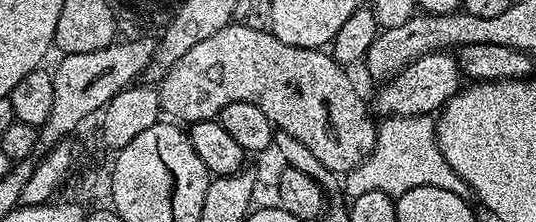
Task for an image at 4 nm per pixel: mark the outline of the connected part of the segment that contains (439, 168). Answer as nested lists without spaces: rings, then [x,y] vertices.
[[[426,113],[382,118],[375,131],[373,151],[345,174],[341,181],[342,192],[354,199],[369,191],[385,191],[398,199],[405,191],[413,191],[413,187],[441,187],[459,197],[467,197],[469,188],[465,179],[461,179],[461,175],[449,167],[445,155],[441,155],[439,140],[435,138],[435,122],[436,118]]]

